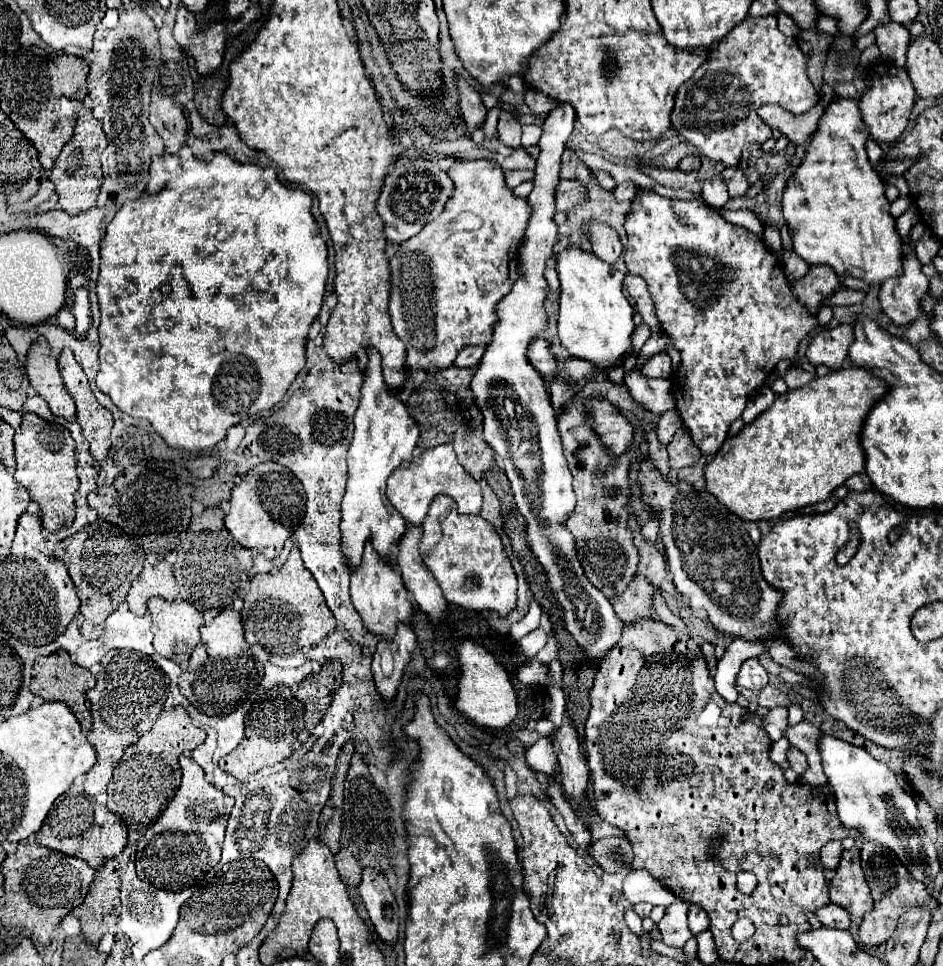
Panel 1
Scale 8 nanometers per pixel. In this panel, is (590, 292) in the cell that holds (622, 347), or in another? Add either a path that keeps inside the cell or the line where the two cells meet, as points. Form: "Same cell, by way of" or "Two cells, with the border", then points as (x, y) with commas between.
Same cell, by way of (601, 321)

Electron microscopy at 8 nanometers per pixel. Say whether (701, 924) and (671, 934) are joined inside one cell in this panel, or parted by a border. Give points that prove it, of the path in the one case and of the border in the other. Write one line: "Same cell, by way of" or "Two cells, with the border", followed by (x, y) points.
Two cells, with the border (691, 904), (687, 914), (687, 924), (690, 928), (690, 931), (693, 933), (693, 936)

